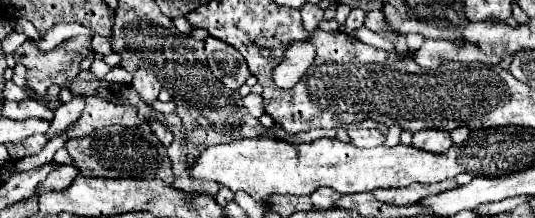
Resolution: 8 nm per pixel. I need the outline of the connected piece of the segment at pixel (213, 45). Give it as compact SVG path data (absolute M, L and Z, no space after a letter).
M209 36L205 40L205 54L213 76L229 90L237 90L251 76L245 58L237 50L233 50L233 46L225 46L225 42L217 38Z

